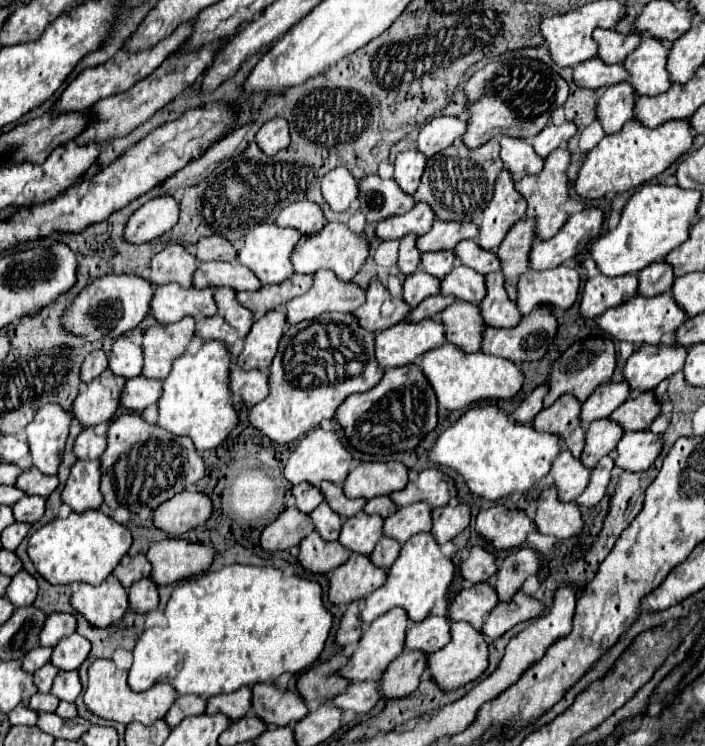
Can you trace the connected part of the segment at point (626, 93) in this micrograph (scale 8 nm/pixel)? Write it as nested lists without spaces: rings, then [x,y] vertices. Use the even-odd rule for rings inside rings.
[[[618,82],[616,86],[608,86],[598,100],[598,120],[606,134],[618,132],[624,122],[634,118],[636,94],[632,94],[632,86],[628,82]]]

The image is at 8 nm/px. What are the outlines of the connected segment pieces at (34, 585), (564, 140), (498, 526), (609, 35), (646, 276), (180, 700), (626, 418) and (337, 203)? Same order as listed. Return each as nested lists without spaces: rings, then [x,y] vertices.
[[[20,570],[14,578],[12,584],[6,588],[6,598],[16,606],[28,606],[34,602],[38,592],[38,582],[32,574],[28,574],[26,570]]]
[[[566,120],[564,124],[556,126],[556,124],[548,124],[534,140],[532,140],[532,146],[536,150],[538,156],[546,158],[552,150],[556,150],[558,146],[564,146],[568,144],[568,140],[576,134],[576,124],[572,120]]]
[[[496,504],[476,516],[476,530],[496,550],[512,550],[522,546],[530,532],[536,532],[536,524],[524,510]]]
[[[596,28],[594,40],[598,42],[598,58],[602,58],[608,64],[614,64],[614,62],[624,62],[624,58],[640,44],[642,38],[636,32],[620,34],[616,30]]]
[[[664,260],[654,262],[652,266],[648,266],[648,270],[642,270],[638,274],[638,282],[640,282],[638,292],[642,296],[662,294],[672,288],[672,282],[674,282],[672,266],[668,266],[668,262],[664,262]]]
[[[196,694],[178,696],[176,702],[172,704],[172,708],[168,710],[168,714],[164,716],[164,720],[172,728],[176,728],[188,716],[200,716],[200,714],[204,714],[204,706],[206,706],[206,700],[204,698],[196,698]]]
[[[648,390],[648,394],[638,394],[636,398],[630,398],[618,406],[610,414],[610,420],[618,422],[624,430],[646,430],[660,414],[660,406],[662,404],[656,398],[654,390]]]
[[[334,168],[322,178],[322,194],[334,212],[342,212],[358,198],[358,180],[348,168]]]

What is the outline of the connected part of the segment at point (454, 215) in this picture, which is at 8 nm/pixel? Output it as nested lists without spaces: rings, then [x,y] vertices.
[[[492,138],[476,150],[468,150],[462,140],[456,140],[446,150],[428,158],[428,164],[422,174],[420,188],[416,190],[416,202],[428,202],[440,220],[458,220],[472,222],[480,218],[482,210],[492,200],[492,190],[496,178],[502,170],[500,162],[500,142]]]

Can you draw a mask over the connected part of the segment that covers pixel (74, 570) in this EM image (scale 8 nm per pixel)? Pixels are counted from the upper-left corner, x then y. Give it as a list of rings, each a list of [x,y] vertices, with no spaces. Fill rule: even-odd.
[[[84,510],[80,514],[72,512],[64,520],[56,518],[36,530],[28,540],[28,556],[50,584],[88,582],[98,586],[112,574],[130,546],[132,532],[126,526],[112,520],[102,510]]]

